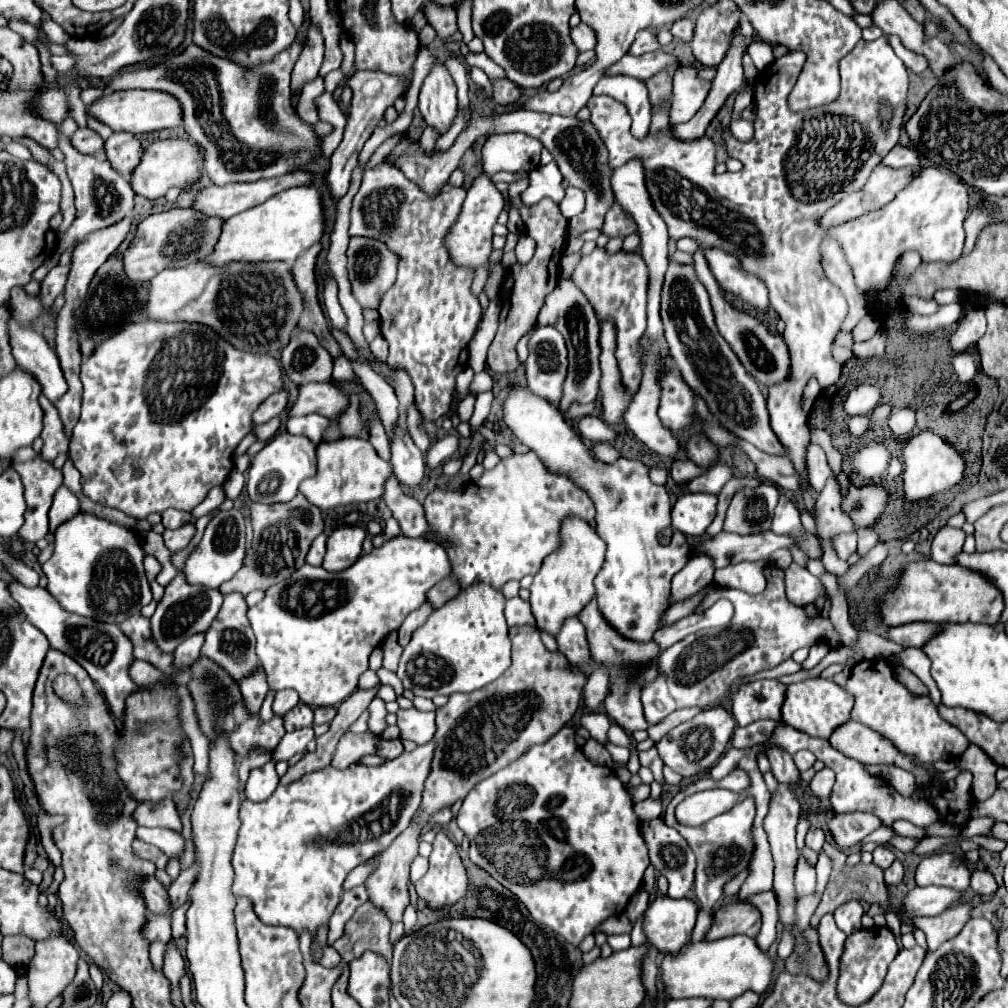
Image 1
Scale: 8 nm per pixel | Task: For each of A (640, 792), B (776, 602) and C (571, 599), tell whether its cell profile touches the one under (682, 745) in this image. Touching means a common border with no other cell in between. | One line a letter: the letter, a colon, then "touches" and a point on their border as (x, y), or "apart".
A: apart
B: touches (711, 706)
C: apart

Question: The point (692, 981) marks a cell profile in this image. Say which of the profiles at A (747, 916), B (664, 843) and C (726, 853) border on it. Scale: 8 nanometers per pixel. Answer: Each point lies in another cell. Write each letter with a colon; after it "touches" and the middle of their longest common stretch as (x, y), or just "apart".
A: touches (732, 935)
B: apart
C: touches (698, 942)

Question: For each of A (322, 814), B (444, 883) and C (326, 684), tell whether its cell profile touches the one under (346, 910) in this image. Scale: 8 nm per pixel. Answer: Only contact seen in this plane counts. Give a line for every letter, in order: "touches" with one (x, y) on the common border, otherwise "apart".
A: touches (335, 908)
B: apart
C: apart

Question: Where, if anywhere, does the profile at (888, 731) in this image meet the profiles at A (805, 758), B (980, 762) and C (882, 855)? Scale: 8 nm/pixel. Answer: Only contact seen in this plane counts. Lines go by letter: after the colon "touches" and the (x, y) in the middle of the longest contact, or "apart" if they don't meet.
A: apart
B: touches (963, 752)
C: apart

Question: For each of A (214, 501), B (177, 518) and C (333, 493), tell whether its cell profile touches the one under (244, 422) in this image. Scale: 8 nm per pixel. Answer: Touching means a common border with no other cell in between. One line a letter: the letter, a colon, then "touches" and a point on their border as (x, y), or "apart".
A: touches (206, 495)
B: touches (177, 509)
C: apart

